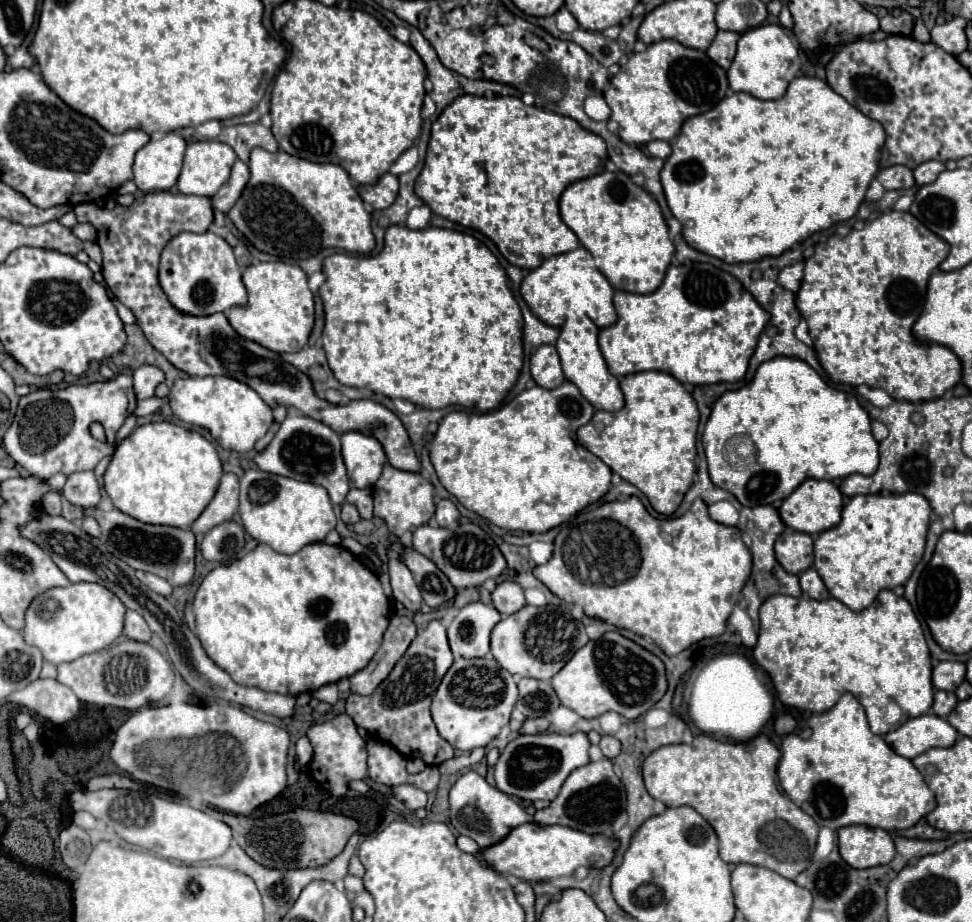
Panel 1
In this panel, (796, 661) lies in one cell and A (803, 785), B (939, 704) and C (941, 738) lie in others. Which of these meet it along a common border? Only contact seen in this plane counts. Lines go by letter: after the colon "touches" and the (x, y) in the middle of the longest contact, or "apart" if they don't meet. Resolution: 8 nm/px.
A: touches (863, 709)
B: touches (932, 700)
C: touches (905, 719)

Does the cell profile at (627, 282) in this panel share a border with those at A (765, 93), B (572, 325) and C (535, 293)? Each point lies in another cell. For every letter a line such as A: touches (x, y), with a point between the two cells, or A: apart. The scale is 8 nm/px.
A: apart
B: apart
C: touches (597, 266)

